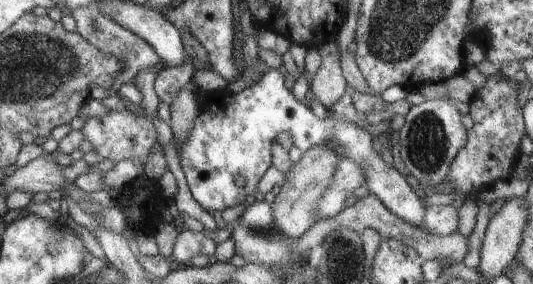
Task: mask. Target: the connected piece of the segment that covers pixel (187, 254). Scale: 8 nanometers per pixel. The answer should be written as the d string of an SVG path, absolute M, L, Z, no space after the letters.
M183 230L175 242L172 258L178 266L190 265L192 258L200 254L211 257L216 252L216 246L217 243L203 231Z

